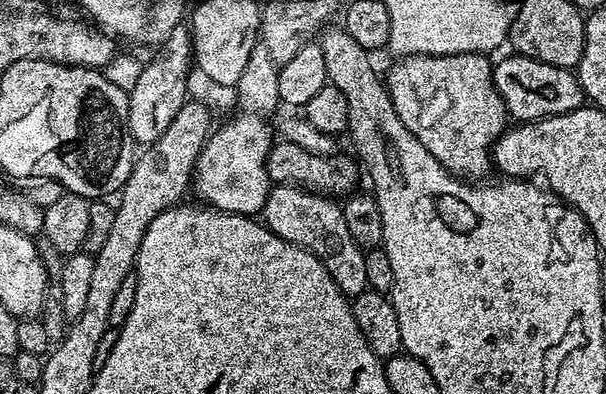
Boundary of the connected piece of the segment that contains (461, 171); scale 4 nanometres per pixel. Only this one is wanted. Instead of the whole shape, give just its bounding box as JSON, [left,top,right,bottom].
[385,54,509,180]

